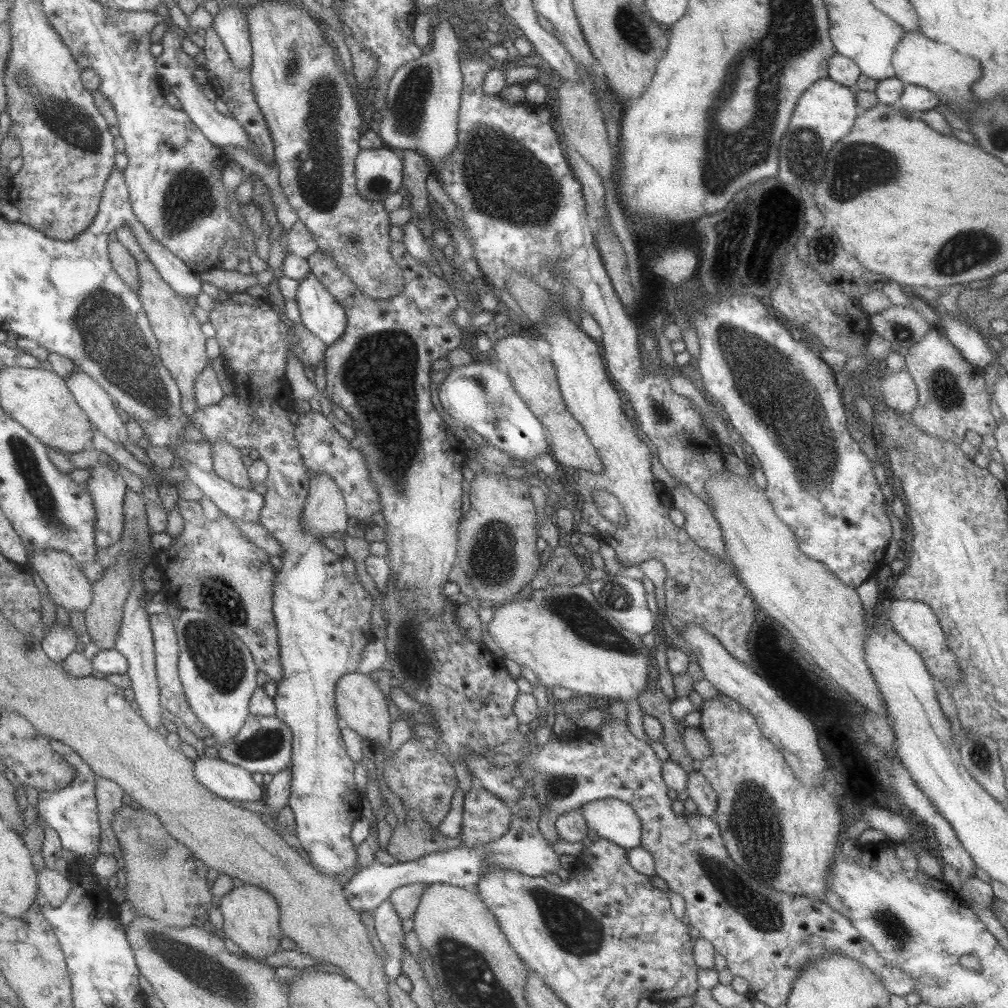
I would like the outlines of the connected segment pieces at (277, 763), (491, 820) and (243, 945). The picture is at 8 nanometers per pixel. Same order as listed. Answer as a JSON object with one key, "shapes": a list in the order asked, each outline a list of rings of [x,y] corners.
{"shapes":[[[[249,715],[246,723],[238,734],[234,735],[234,740],[226,746],[217,747],[219,758],[229,764],[245,768],[248,772],[261,772],[266,774],[276,774],[279,770],[284,770],[292,764],[292,731],[288,725],[282,723],[276,716],[262,717]]],[[[476,784],[464,795],[461,844],[478,848],[509,832],[511,807],[489,790]]],[[[244,883],[243,886],[230,889],[219,901],[223,914],[223,933],[230,938],[250,958],[254,960],[266,959],[280,950],[280,909],[275,896],[255,884]]]]}

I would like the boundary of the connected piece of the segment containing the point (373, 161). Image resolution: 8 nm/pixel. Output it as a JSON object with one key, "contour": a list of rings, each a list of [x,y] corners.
{"contour":[[[393,148],[360,149],[354,166],[358,195],[366,201],[385,202],[388,196],[403,188],[402,158]]]}

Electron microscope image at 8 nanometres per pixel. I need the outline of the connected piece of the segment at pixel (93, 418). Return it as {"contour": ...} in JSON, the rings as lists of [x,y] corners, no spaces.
{"contour":[[[76,368],[65,378],[74,400],[87,414],[90,422],[116,444],[130,439],[126,424],[120,419],[112,397],[87,372]]]}

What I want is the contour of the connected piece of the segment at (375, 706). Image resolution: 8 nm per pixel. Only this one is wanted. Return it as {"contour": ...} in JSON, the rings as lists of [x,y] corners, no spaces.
{"contour":[[[356,671],[346,673],[336,684],[336,711],[342,717],[342,724],[357,732],[363,740],[375,741],[378,745],[386,748],[390,746],[391,722],[388,703],[378,684],[370,674]]]}

